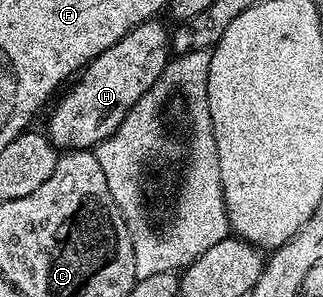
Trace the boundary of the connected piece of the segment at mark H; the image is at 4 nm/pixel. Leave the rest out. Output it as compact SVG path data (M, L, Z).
M149 21L130 29L122 41L110 45L110 49L83 68L75 82L55 100L56 108L46 126L49 141L64 153L95 149L103 139L115 133L126 113L156 84L169 58L170 31L160 21Z

